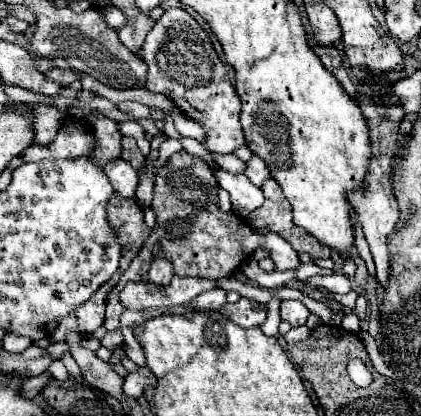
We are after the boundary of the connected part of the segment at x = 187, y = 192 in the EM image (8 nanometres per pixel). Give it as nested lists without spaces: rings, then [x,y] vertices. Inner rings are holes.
[[[180,150],[176,154],[182,156],[172,156],[172,160],[182,160],[182,168],[178,164],[178,180],[174,174],[172,162],[166,164],[166,182],[154,182],[154,200],[152,200],[152,210],[158,216],[166,214],[166,220],[156,220],[156,226],[152,228],[148,240],[140,248],[136,260],[128,266],[128,270],[120,276],[120,282],[114,286],[114,290],[108,296],[106,304],[106,322],[104,326],[108,330],[118,328],[118,318],[122,314],[122,304],[118,300],[120,290],[126,286],[128,280],[140,280],[148,268],[152,258],[164,256],[172,260],[174,270],[182,278],[222,278],[222,276],[232,276],[258,248],[266,248],[270,252],[270,258],[274,262],[276,270],[294,270],[300,266],[296,250],[276,232],[268,234],[258,234],[240,220],[238,214],[234,212],[222,212],[218,206],[218,182],[214,180],[214,174],[210,172],[210,166],[198,158],[188,154],[186,150]]]

